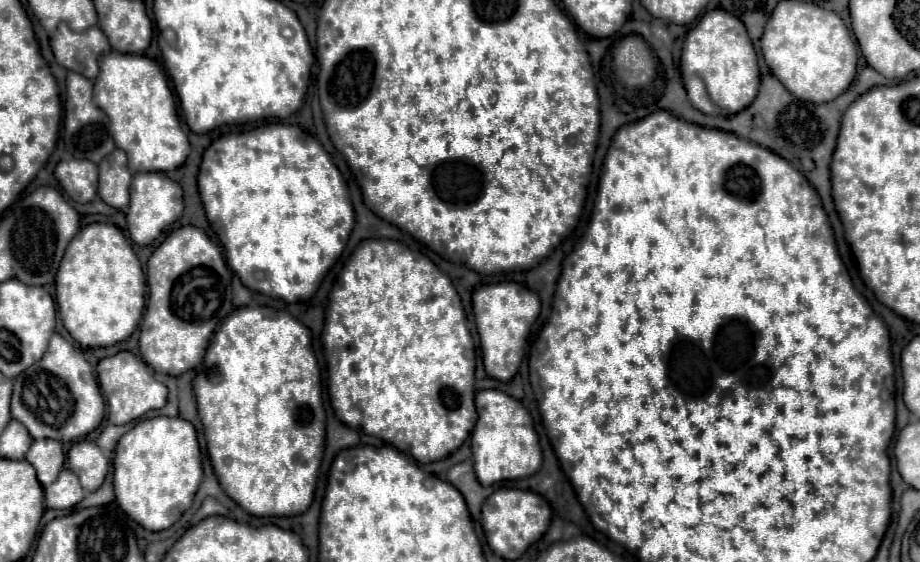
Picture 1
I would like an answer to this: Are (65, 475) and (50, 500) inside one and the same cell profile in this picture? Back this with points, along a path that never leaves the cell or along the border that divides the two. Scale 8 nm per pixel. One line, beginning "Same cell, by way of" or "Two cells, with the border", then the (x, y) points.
Same cell, by way of (56, 488), (50, 492)

